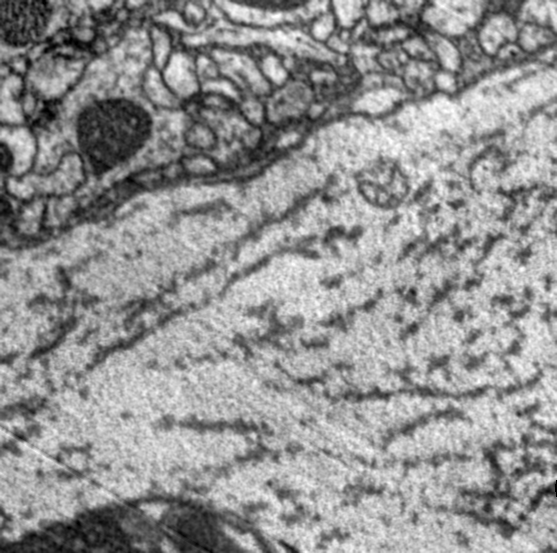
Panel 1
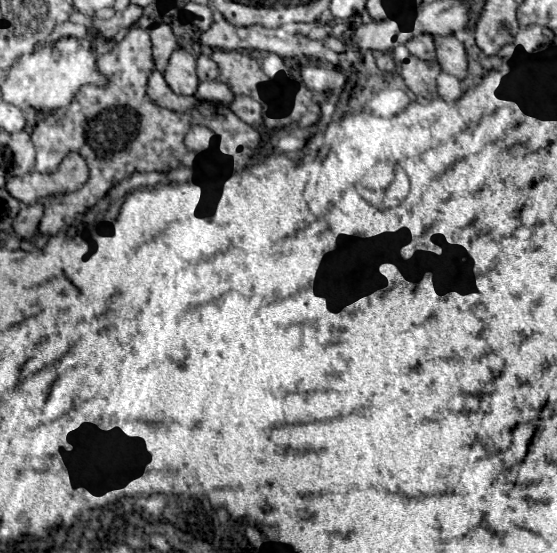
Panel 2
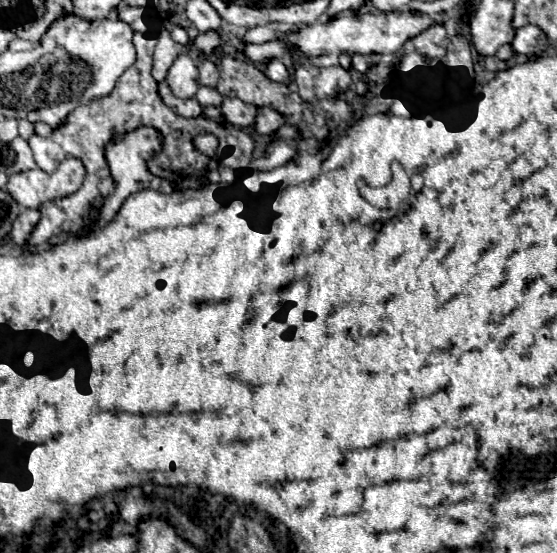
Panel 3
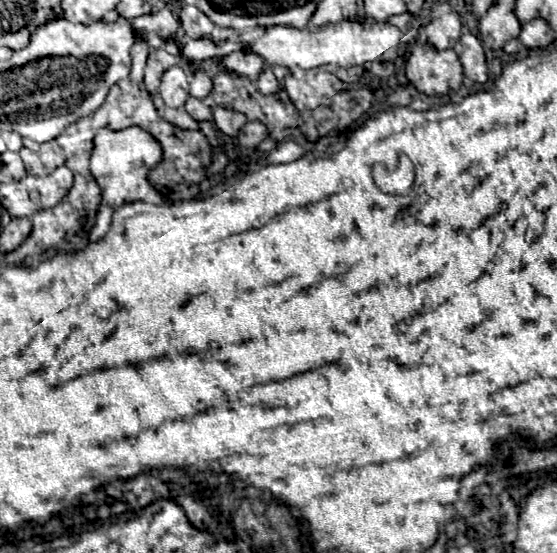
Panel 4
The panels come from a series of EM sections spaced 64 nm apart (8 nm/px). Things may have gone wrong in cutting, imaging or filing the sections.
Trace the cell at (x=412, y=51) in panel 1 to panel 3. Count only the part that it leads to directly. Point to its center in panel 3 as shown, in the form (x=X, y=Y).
(x=431, y=43)

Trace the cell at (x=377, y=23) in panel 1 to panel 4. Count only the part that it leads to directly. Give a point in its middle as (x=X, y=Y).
(x=380, y=1)

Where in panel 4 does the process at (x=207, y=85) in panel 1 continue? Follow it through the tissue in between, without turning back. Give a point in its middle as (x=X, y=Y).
(x=200, y=112)

